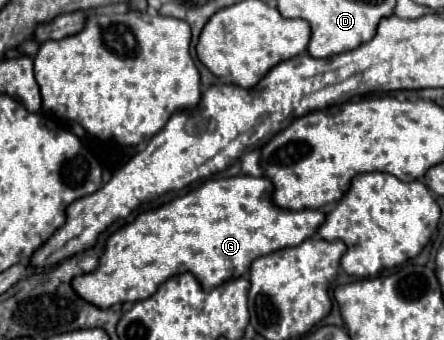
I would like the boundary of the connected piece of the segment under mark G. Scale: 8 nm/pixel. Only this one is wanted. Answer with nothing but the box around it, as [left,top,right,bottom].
[73,176,325,308]

